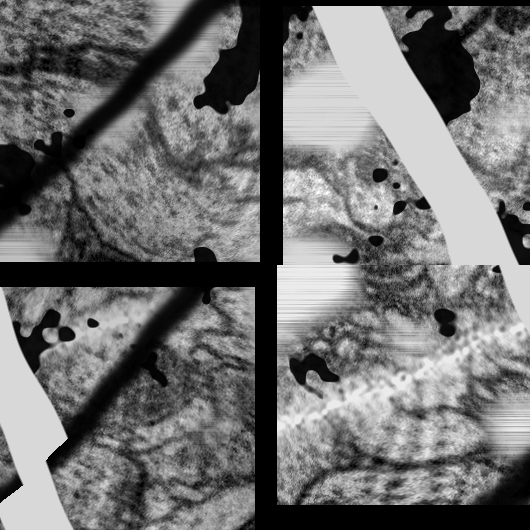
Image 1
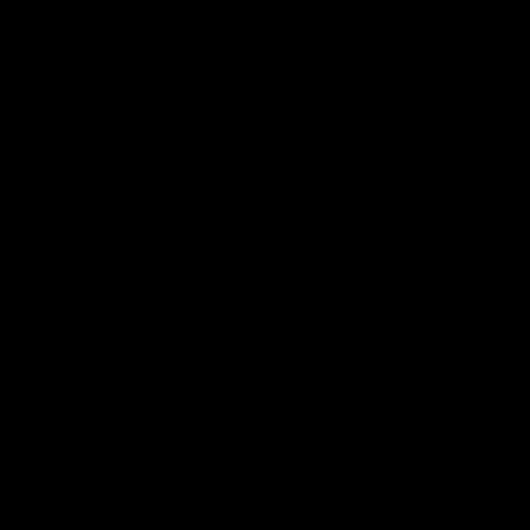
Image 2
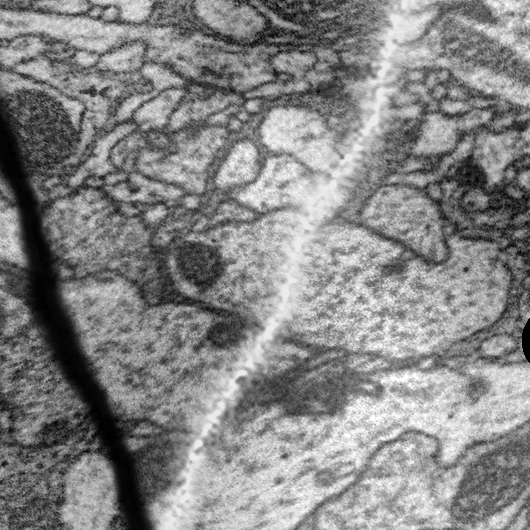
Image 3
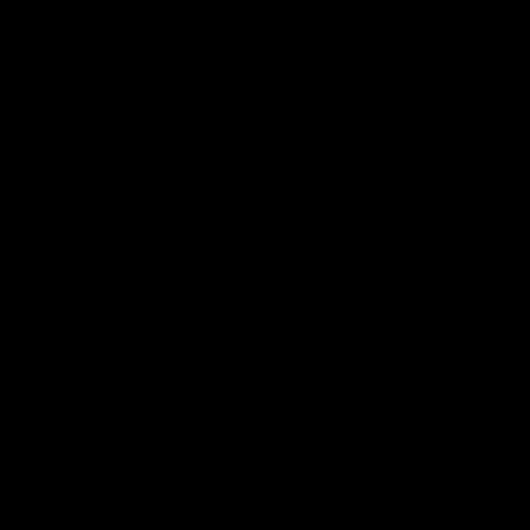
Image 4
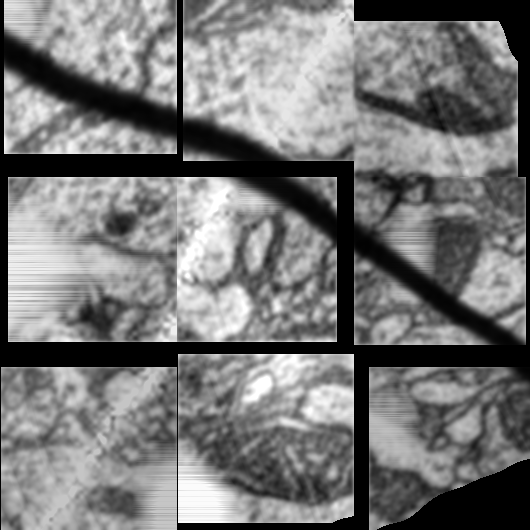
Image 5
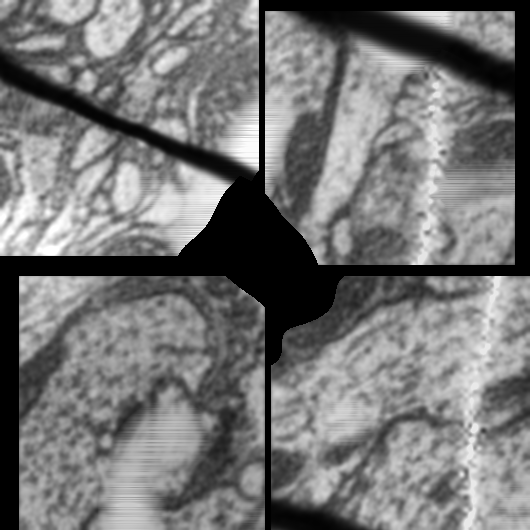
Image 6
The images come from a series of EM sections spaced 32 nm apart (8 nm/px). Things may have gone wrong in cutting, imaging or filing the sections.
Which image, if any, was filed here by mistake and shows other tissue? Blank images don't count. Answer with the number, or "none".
none

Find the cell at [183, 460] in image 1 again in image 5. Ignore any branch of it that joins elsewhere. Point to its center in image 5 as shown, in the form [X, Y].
[416, 193]

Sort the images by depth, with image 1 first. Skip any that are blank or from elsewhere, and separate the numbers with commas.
1, 6, 5, 3

